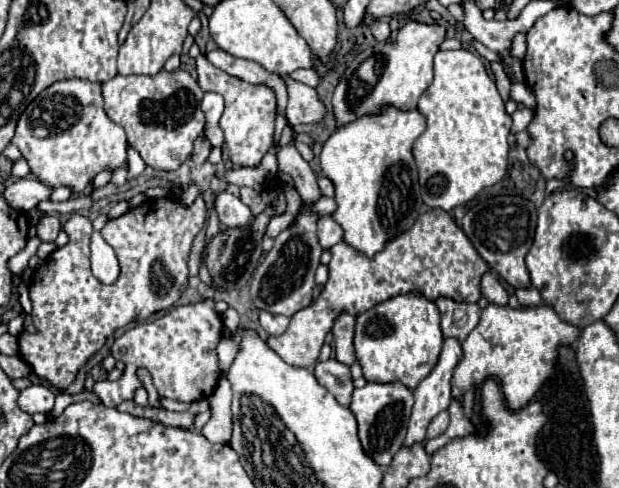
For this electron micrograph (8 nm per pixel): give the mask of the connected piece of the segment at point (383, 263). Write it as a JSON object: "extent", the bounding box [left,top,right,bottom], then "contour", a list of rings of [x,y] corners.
{"extent":[267,209,491,367],"contour":[[[429,209],[419,215],[413,229],[389,241],[387,247],[371,261],[343,241],[333,245],[329,251],[333,255],[329,263],[329,281],[321,295],[307,309],[301,309],[291,317],[283,335],[267,339],[269,347],[281,355],[283,361],[295,367],[311,367],[317,361],[325,335],[331,331],[341,313],[357,317],[375,307],[375,303],[407,293],[421,293],[429,301],[447,297],[457,303],[477,303],[481,299],[481,277],[491,269],[473,249],[471,241],[457,227],[453,217],[439,209]]]}

